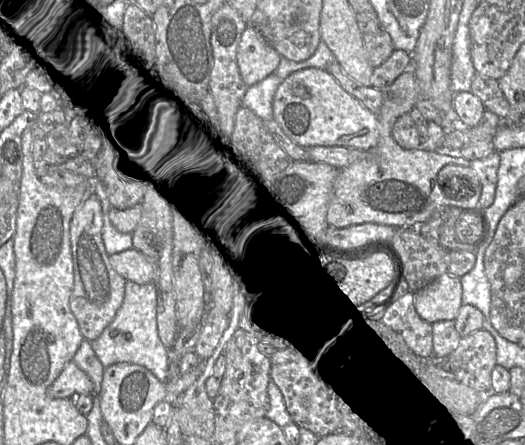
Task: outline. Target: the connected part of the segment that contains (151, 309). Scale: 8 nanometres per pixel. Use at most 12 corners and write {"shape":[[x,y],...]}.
{"shape":[[126,281],[114,319],[90,341],[104,368],[137,364],[169,380],[154,282]]}

